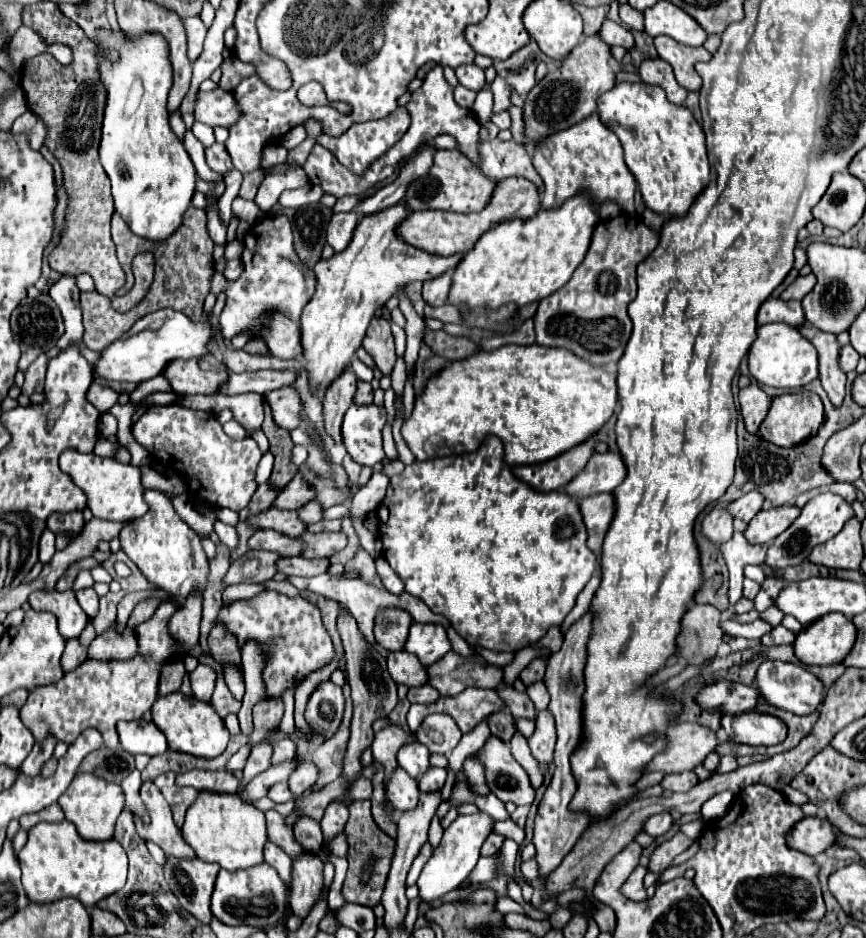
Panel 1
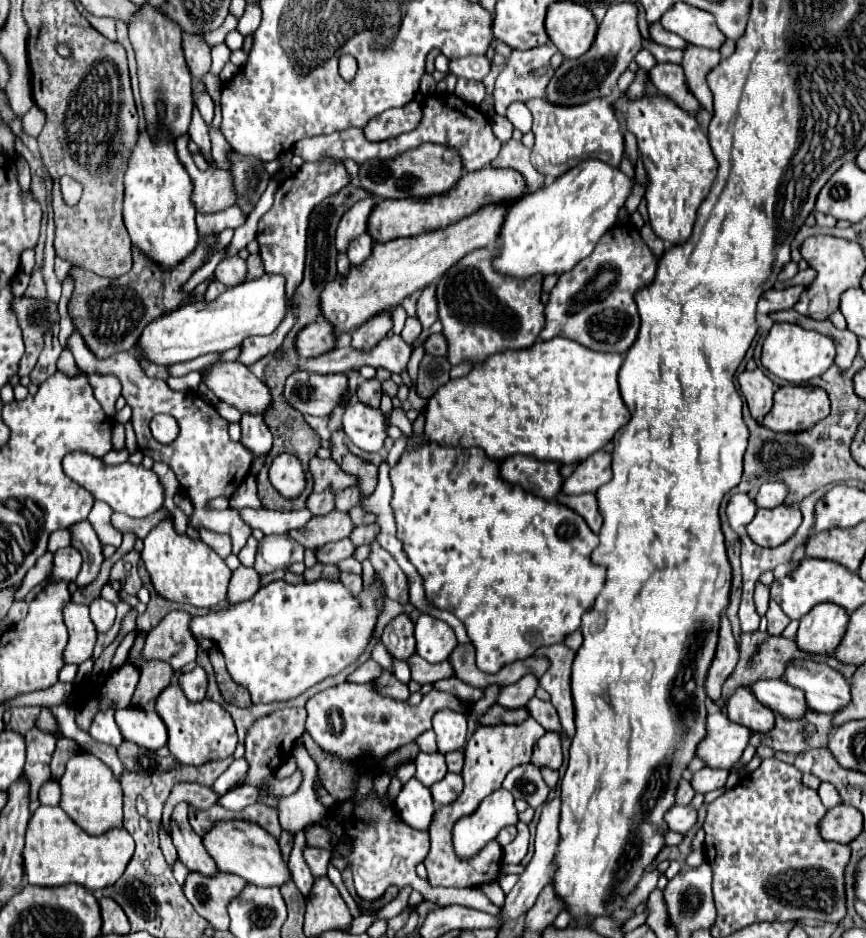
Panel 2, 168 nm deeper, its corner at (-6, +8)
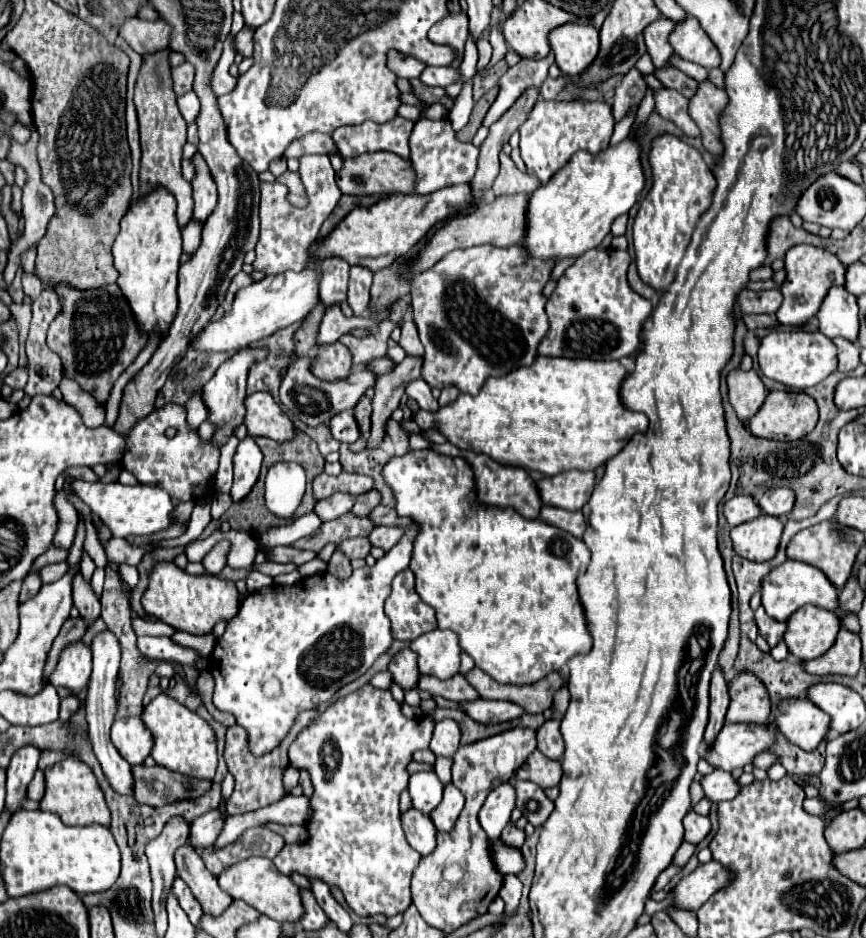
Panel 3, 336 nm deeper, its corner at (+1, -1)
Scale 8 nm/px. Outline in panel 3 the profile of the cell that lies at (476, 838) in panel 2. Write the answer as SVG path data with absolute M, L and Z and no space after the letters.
M503 782L495 790L491 790L479 812L479 822L489 838L499 838L501 830L511 820L513 808L515 808L515 790L511 782Z

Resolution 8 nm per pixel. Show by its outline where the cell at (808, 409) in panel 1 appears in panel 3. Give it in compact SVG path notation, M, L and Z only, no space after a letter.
M775 390L769 392L761 410L749 420L749 430L755 436L771 438L771 440L799 440L809 434L817 424L817 404L805 392L795 390Z

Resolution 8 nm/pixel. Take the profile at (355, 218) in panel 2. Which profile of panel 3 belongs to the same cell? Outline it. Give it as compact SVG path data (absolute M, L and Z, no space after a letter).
M325 258L321 262L321 302L325 308L343 304L347 300L347 282L349 282L349 264L341 258Z

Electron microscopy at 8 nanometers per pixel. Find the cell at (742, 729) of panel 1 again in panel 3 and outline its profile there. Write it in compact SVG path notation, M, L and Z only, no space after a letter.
M741 672L729 680L731 704L727 710L727 722L751 722L763 724L771 714L769 692L753 672Z

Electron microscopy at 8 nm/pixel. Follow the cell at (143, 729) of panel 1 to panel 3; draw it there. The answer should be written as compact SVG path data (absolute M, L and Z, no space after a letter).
M121 718L113 722L111 742L117 746L121 758L125 758L131 766L143 764L153 748L153 736L141 722L141 718Z

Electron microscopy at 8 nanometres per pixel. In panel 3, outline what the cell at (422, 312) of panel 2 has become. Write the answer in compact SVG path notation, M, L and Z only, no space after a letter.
M413 320L403 322L399 346L407 352L407 356L421 356L423 354L423 346L419 342L419 334L417 334L417 328L415 328Z

